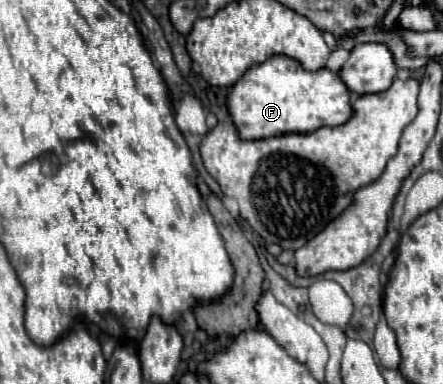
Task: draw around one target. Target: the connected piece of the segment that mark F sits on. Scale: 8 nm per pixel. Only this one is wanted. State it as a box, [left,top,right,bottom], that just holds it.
[227,55,351,141]

